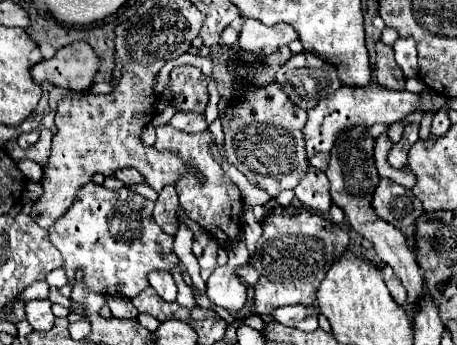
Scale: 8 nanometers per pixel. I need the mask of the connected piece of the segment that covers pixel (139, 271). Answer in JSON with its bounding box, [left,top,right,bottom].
[48,182,178,298]

